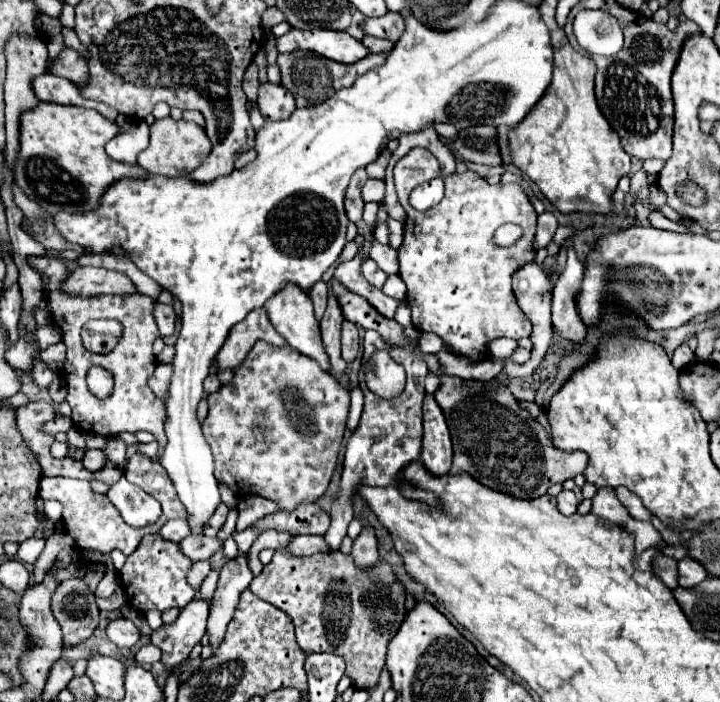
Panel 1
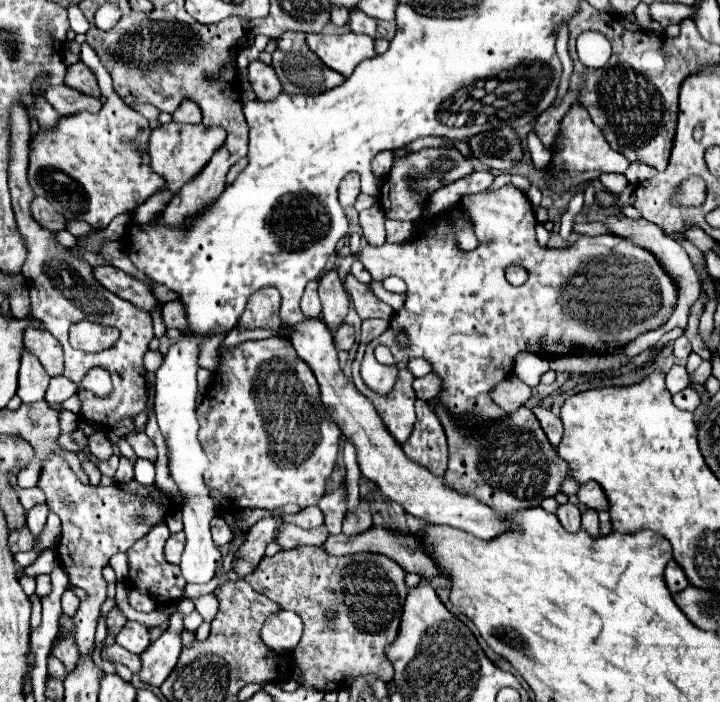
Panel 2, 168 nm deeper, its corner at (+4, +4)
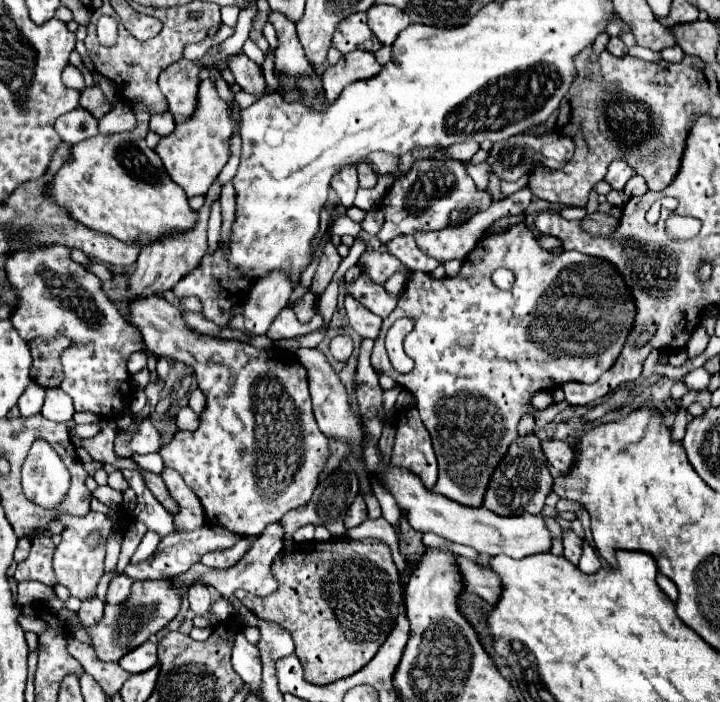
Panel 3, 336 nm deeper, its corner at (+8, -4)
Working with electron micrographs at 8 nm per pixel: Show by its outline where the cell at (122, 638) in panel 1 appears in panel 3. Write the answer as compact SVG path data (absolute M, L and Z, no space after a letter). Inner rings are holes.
M147 640L141 646L129 650L125 656L121 656L119 664L121 664L121 668L125 668L131 674L145 672L157 664L157 646Z

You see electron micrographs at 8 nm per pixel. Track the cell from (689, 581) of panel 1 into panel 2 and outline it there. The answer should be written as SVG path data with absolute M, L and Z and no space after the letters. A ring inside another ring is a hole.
M671 560L669 564L667 564L667 568L665 568L665 580L667 580L667 588L675 594L675 592L681 592L683 588L687 588L689 586L689 582L687 582L687 578L685 578L685 572L681 570L681 566L675 562L675 560Z

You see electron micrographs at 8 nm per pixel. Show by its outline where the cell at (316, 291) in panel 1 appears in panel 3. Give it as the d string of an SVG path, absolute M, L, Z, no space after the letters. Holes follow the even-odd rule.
M307 290L303 296L299 296L295 302L293 302L293 310L299 318L299 322L307 324L313 316L315 316L315 296L311 290Z

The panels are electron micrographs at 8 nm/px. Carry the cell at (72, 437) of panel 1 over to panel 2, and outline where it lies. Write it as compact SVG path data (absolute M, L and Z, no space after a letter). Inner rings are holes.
M91 460L83 461L82 469L88 475L91 485L98 486L100 484L101 472Z

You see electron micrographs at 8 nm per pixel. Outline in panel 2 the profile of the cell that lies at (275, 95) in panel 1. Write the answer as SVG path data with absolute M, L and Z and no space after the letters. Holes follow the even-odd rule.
M251 60L249 64L249 82L259 100L275 100L281 92L281 84L275 76L275 70L261 60Z

